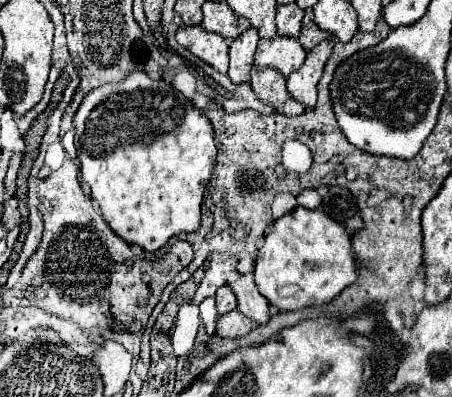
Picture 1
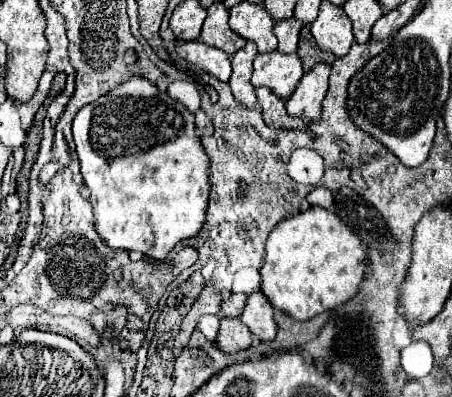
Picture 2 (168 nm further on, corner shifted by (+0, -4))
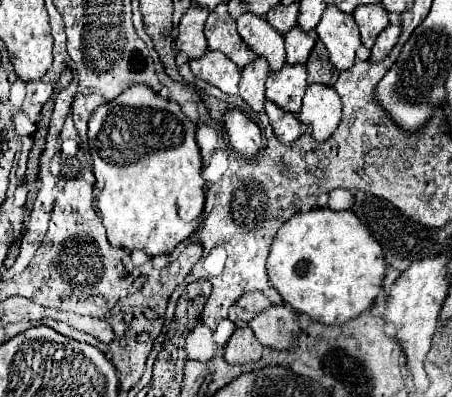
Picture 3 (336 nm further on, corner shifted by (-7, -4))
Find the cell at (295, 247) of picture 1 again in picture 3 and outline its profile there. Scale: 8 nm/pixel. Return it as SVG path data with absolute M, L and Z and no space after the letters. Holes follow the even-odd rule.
M321 207L295 213L287 223L283 223L283 227L279 227L267 257L267 275L283 297L285 305L309 315L313 321L341 325L375 303L385 275L385 257L381 245L373 239L369 229L357 219L353 211L331 211L329 207Z

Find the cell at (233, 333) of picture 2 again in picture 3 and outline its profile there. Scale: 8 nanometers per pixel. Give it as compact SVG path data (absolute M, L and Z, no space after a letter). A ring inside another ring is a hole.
M241 325L231 335L229 343L225 345L225 361L227 363L249 363L261 359L263 345L255 339L253 331L247 325Z

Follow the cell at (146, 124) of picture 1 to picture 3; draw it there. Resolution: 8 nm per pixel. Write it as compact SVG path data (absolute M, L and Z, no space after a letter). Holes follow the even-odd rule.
M139 83L123 91L111 103L97 107L89 119L89 151L93 157L95 189L93 197L99 207L107 239L113 247L143 249L147 255L167 255L181 241L191 237L203 223L205 179L201 177L203 161L195 141L197 125L181 111L181 105L159 97L151 87Z

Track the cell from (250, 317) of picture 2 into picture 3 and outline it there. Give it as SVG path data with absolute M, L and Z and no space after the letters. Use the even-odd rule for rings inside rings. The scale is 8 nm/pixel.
M285 305L267 307L267 311L261 311L255 319L251 319L249 327L259 343L271 349L293 349L301 333L297 313Z

